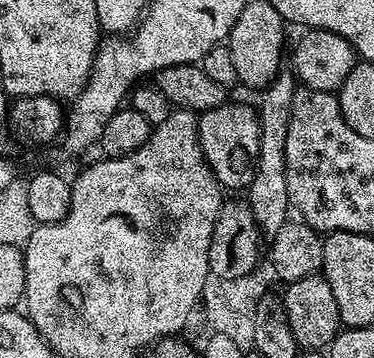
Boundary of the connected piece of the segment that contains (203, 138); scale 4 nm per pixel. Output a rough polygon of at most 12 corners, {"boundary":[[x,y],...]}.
{"boundary":[[225,101],[199,116],[200,147],[221,188],[247,189],[260,116]]}

